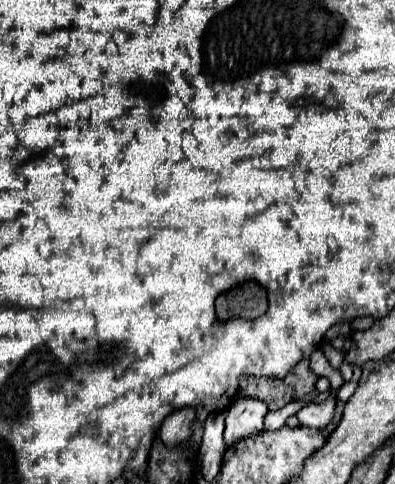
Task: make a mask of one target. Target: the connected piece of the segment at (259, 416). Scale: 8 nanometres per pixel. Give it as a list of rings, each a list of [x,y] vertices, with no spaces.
[[[239,396],[233,406],[227,410],[225,418],[225,444],[247,438],[263,430],[263,418],[267,414],[267,404],[257,398]]]

